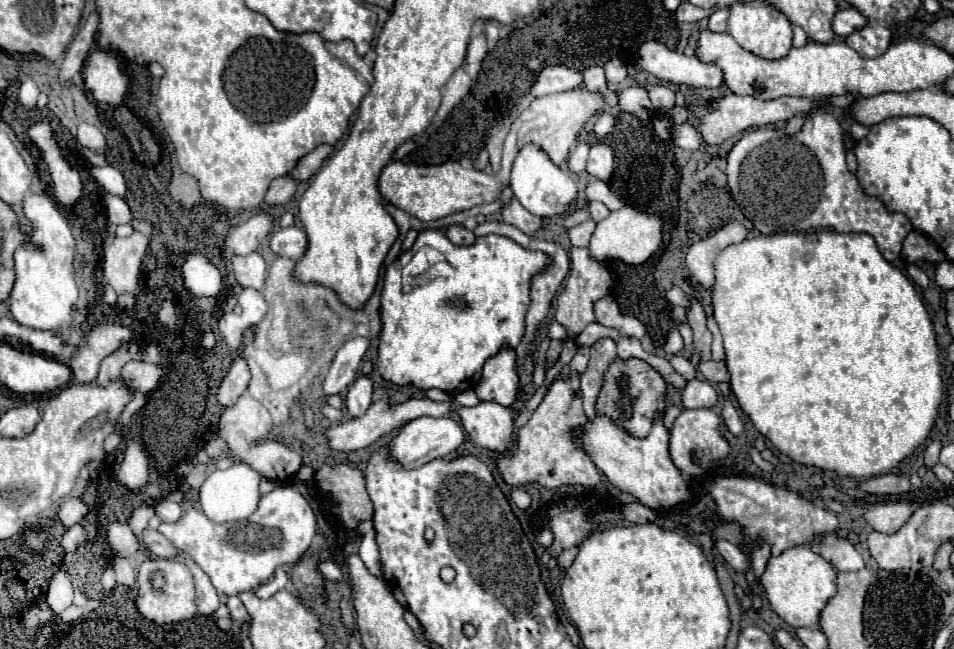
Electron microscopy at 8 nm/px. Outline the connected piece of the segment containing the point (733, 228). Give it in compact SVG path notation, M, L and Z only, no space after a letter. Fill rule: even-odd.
M730 221L730 223L726 223L726 227L722 227L714 235L708 235L706 239L690 245L688 255L686 255L686 265L688 265L690 273L694 275L694 279L704 289L714 287L714 259L716 259L716 255L722 249L726 249L728 245L744 241L746 235L748 235L748 231L744 225Z

